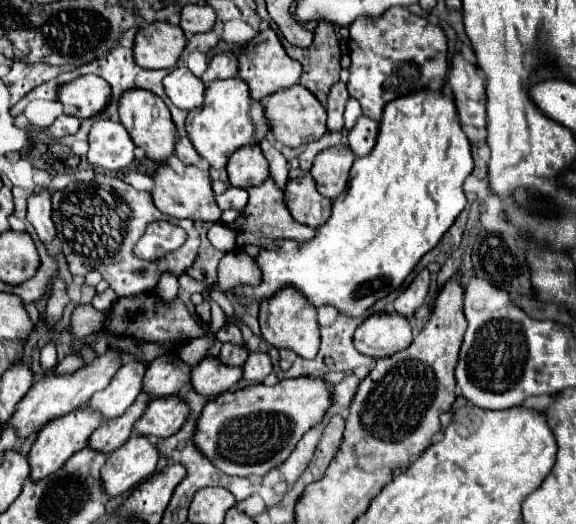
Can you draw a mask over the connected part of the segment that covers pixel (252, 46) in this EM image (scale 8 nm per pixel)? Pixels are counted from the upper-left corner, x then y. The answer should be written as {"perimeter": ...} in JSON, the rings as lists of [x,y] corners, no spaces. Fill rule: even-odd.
{"perimeter":[[[272,29],[260,31],[238,53],[238,77],[242,77],[242,81],[248,83],[250,97],[256,101],[260,101],[260,99],[264,99],[280,89],[288,89],[288,87],[296,85],[300,75],[302,75],[302,65],[286,55],[284,47],[280,45],[278,35]]]}

